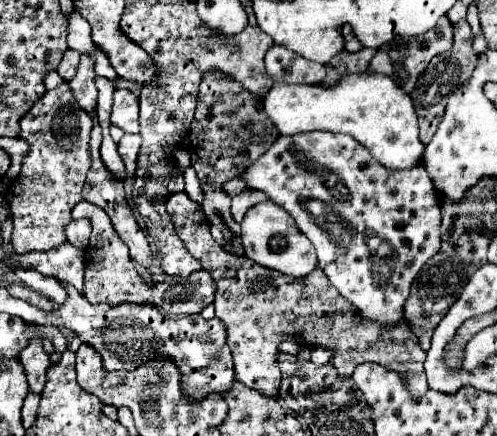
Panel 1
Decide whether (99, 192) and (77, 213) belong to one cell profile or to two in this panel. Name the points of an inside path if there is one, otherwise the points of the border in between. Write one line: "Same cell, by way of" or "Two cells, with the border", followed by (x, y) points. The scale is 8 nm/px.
Two cells, with the border (83, 199), (86, 202), (90, 202), (90, 204), (97, 205), (98, 208), (104, 209), (104, 212), (110, 217), (111, 225), (117, 235)

